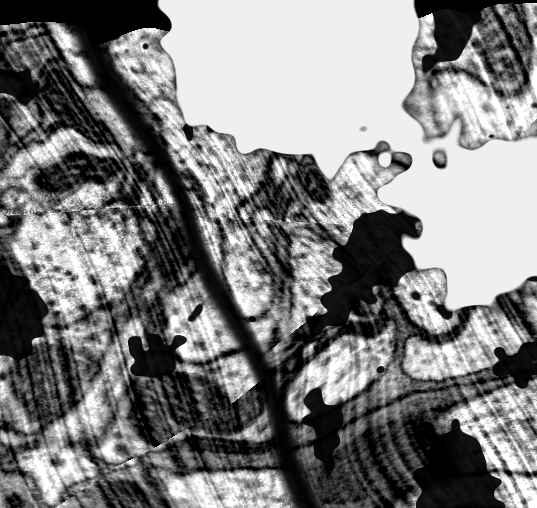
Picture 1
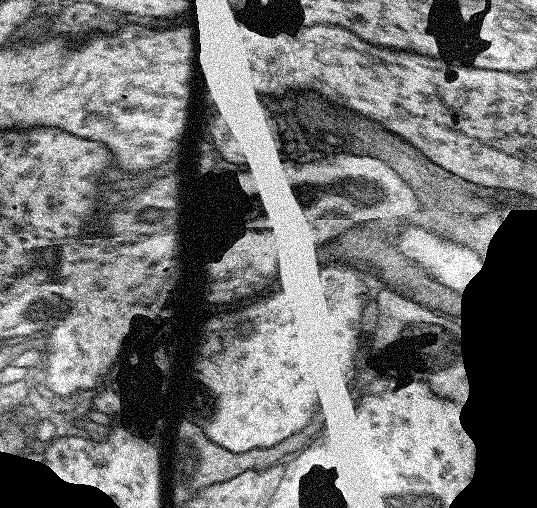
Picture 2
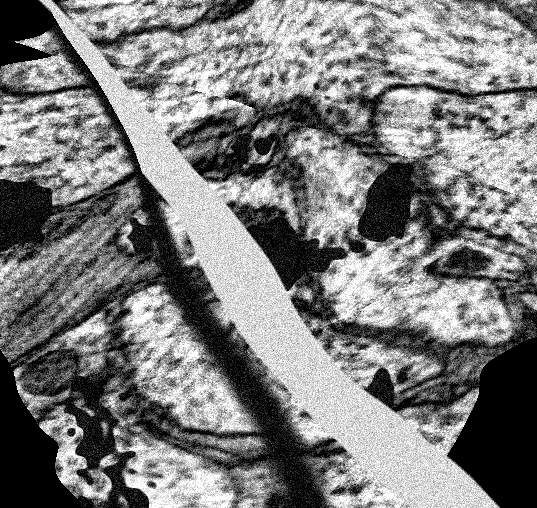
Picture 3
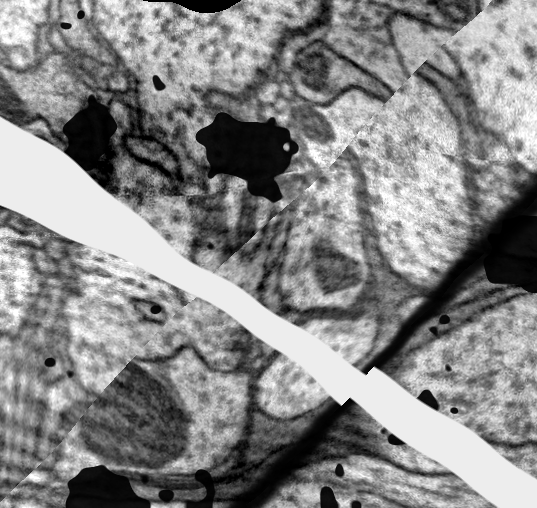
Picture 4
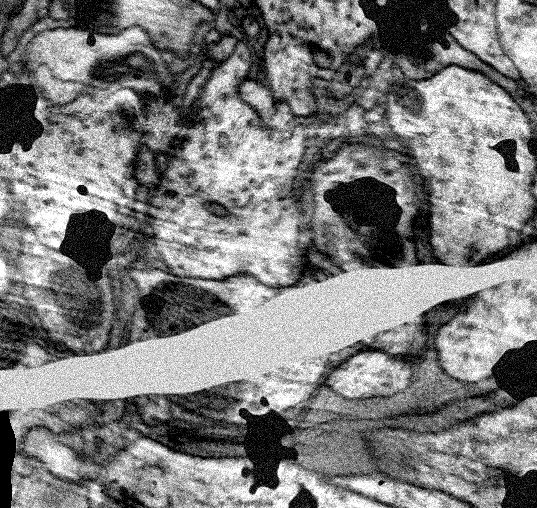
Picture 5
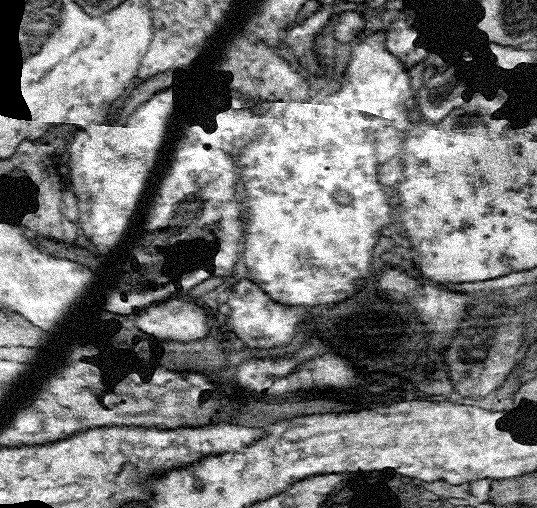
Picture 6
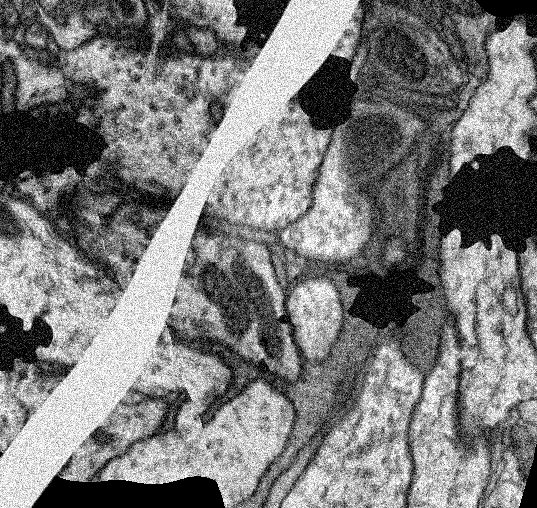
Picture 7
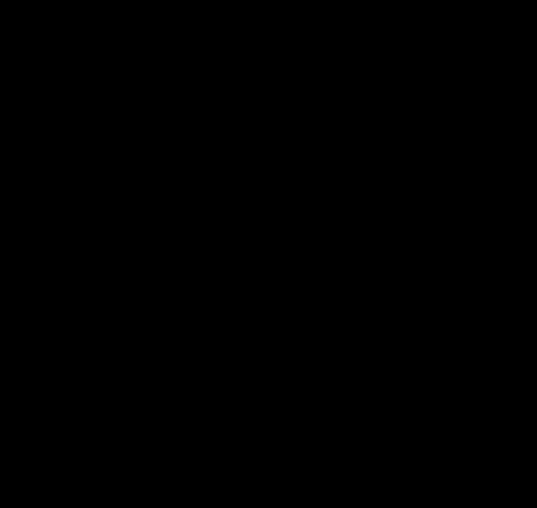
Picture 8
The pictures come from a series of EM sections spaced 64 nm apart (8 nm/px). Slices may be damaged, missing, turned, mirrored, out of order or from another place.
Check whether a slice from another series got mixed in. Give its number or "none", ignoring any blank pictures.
none

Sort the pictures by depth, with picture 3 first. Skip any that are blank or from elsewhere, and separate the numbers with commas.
3, 2, 6, 7, 5, 4, 1

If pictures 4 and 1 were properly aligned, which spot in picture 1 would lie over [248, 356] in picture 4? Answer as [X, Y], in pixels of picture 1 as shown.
[302, 347]

